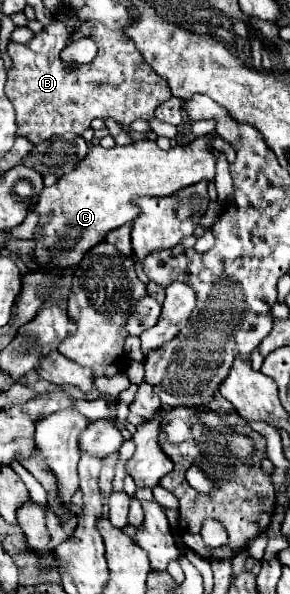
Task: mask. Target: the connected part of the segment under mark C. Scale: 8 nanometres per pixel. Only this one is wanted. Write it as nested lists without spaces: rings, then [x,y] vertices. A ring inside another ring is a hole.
[[[201,135],[187,145],[173,145],[167,151],[159,149],[155,141],[147,141],[147,139],[133,141],[131,145],[115,145],[111,149],[95,145],[87,153],[87,157],[79,163],[77,169],[63,175],[53,187],[45,187],[39,195],[37,205],[33,207],[41,217],[39,229],[35,233],[37,239],[35,255],[39,257],[39,261],[57,261],[57,265],[61,267],[75,267],[81,261],[83,253],[91,249],[95,243],[103,241],[111,229],[117,229],[133,221],[141,213],[141,209],[133,203],[135,199],[145,195],[155,197],[155,193],[159,193],[159,197],[169,197],[179,189],[195,185],[199,181],[213,181],[215,165],[217,165],[217,151],[213,149],[213,139],[215,135]]]

